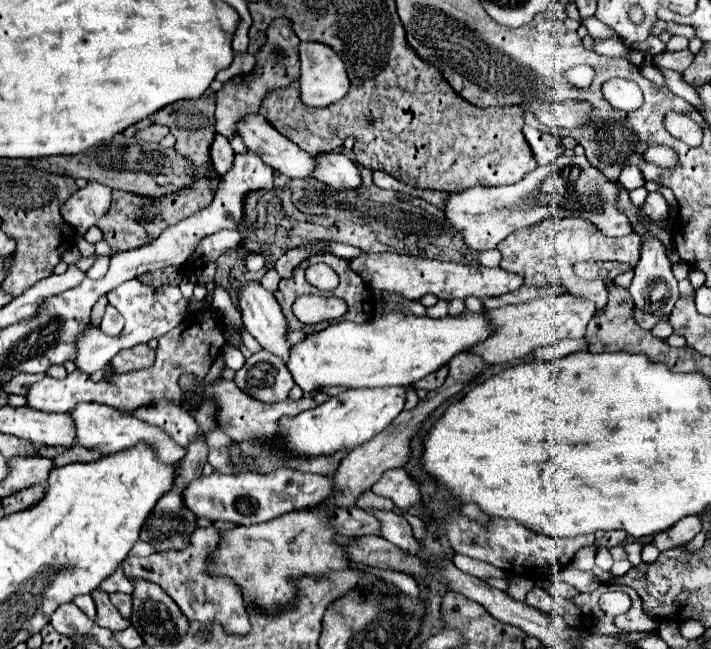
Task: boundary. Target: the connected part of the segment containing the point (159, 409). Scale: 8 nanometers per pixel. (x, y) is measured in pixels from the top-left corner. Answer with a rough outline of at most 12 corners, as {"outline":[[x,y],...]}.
{"outline":[[169,402],[133,416],[163,428],[181,446],[197,438],[191,412]]}

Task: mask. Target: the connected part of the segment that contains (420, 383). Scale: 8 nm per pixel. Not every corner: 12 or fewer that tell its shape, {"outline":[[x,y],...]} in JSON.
{"outline":[[449,368],[437,372],[417,380],[413,388],[435,390],[445,382]]}

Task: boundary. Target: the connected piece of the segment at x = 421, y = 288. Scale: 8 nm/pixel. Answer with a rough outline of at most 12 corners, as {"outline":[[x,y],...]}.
{"outline":[[401,254],[349,262],[367,286],[419,300],[495,298],[523,286],[503,268]]}

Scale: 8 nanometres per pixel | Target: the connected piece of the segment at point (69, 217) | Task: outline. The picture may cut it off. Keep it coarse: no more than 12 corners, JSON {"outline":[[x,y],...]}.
{"outline":[[89,182],[61,206],[79,236],[105,216],[111,188]]}

